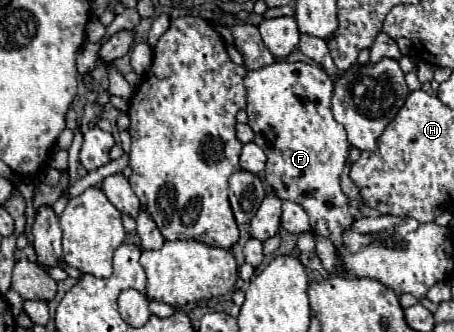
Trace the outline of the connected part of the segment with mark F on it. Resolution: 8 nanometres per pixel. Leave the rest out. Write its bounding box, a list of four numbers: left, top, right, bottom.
[244,62,354,246]

